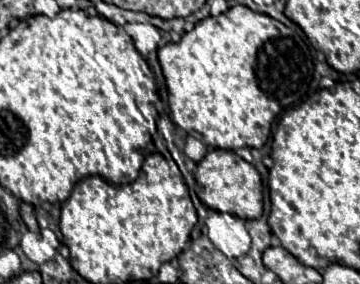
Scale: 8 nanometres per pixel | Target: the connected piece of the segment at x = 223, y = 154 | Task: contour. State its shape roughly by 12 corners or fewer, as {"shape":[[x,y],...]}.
{"shape":[[231,150],[197,164],[201,202],[255,220],[263,182]]}

